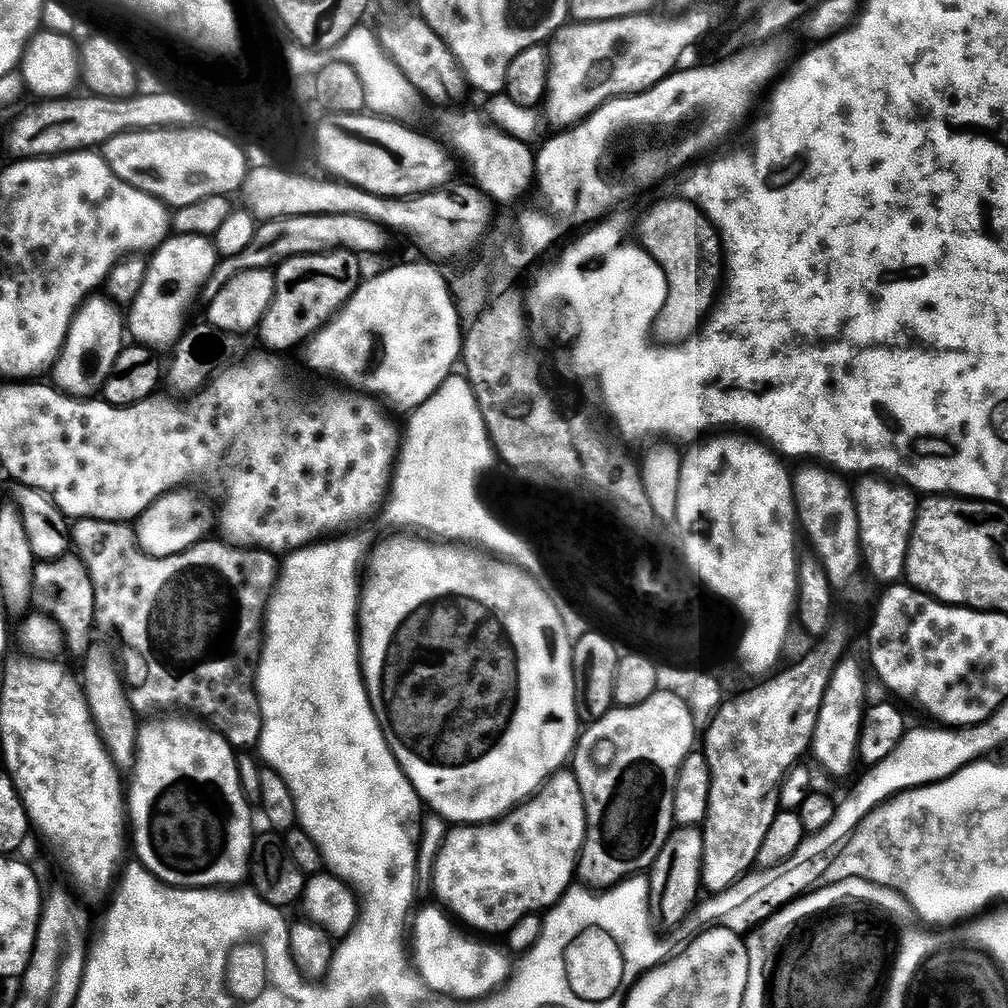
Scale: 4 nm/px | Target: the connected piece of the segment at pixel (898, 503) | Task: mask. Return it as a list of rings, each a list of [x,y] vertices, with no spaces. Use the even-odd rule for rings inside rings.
[[[868,474],[857,480],[860,481],[854,484],[854,499],[856,518],[860,523],[862,560],[866,568],[872,571],[873,581],[881,580],[881,585],[891,586],[904,576],[908,543],[916,524],[918,500],[913,489],[876,474]]]

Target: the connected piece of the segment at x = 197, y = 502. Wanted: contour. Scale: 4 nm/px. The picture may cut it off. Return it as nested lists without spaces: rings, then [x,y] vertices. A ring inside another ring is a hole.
[[[190,490],[168,492],[155,500],[140,517],[137,517],[132,530],[138,549],[154,558],[166,558],[187,552],[203,543],[212,528],[216,526],[216,512]]]

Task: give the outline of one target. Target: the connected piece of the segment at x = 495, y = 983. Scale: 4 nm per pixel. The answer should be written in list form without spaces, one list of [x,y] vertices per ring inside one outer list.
[[[435,907],[424,908],[414,916],[416,933],[412,938],[410,936],[410,948],[414,953],[414,967],[420,979],[433,992],[461,1001],[478,1000],[499,989],[510,973],[509,961],[504,961],[505,953],[463,936],[459,932],[461,929],[450,919],[449,913],[443,907]]]

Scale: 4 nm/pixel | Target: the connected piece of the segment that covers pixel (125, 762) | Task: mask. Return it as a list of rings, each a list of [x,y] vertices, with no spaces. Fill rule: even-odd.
[[[96,644],[84,660],[82,687],[88,698],[88,707],[92,709],[92,719],[104,738],[104,747],[112,755],[112,761],[121,770],[131,769],[136,762],[136,738],[138,735],[137,713],[126,695],[126,687],[120,681],[120,672],[116,669],[116,660],[104,644]]]

